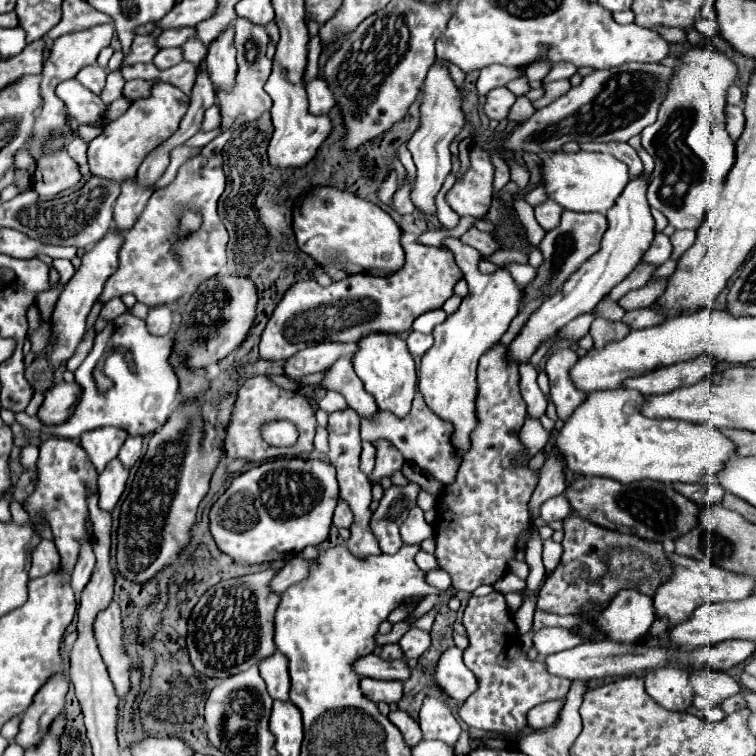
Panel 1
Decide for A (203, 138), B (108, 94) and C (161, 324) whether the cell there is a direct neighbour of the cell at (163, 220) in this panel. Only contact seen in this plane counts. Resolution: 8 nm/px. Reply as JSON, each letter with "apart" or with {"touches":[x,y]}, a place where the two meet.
{"A":{"touches":[213,138]},"B":"apart","C":{"touches":[159,305]}}

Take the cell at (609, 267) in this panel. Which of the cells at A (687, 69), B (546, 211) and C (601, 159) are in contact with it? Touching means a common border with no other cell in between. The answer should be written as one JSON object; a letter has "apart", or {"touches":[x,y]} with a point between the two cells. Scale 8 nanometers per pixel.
{"A":{"touches":[646,195]},"B":"apart","C":{"touches":[618,197]}}

